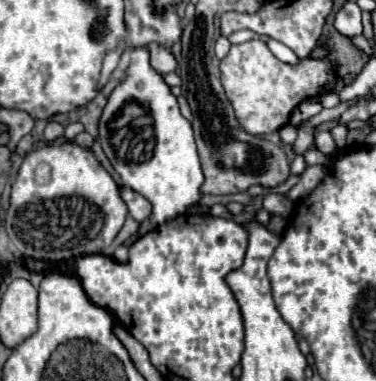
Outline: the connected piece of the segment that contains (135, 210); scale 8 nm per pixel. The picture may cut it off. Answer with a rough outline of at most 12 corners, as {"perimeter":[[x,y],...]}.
{"perimeter":[[121,187],[121,199],[127,203],[135,221],[145,221],[151,203],[129,187]]}

